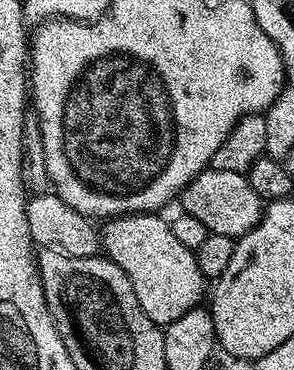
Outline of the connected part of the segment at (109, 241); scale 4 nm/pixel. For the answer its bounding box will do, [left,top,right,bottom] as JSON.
[101,212,205,326]

